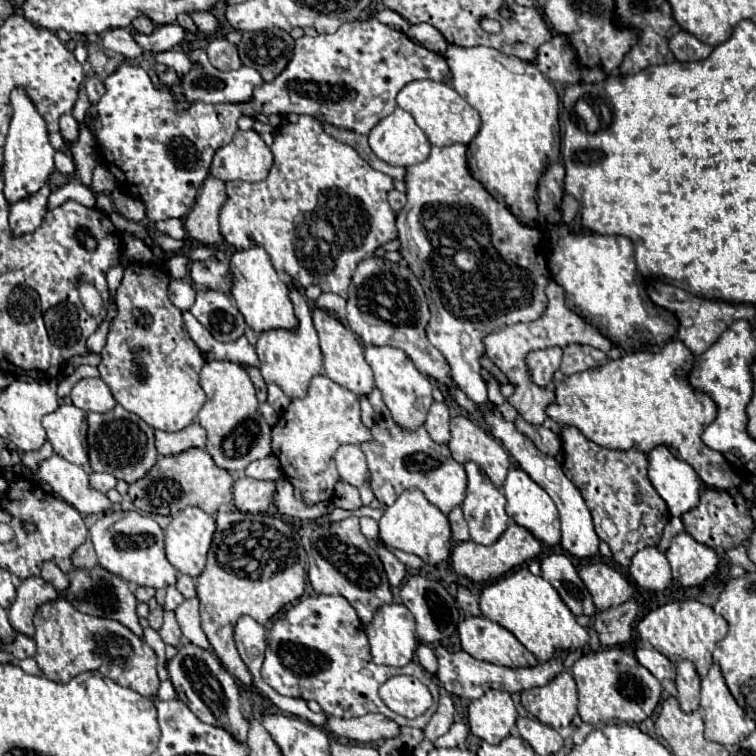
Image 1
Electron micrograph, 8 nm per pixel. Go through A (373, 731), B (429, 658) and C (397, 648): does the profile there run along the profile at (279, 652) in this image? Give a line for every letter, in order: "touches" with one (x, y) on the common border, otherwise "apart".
A: touches (367, 713)
B: touches (424, 667)
C: touches (372, 656)

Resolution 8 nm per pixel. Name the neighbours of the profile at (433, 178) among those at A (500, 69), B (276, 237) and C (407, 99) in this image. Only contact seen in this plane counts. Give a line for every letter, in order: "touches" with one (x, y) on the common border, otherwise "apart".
A: touches (492, 195)
B: touches (396, 225)
C: touches (449, 145)

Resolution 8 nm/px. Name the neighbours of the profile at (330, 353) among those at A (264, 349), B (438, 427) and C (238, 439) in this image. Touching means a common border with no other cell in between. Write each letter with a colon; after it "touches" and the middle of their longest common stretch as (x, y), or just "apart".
A: touches (317, 338)
B: apart
C: apart

